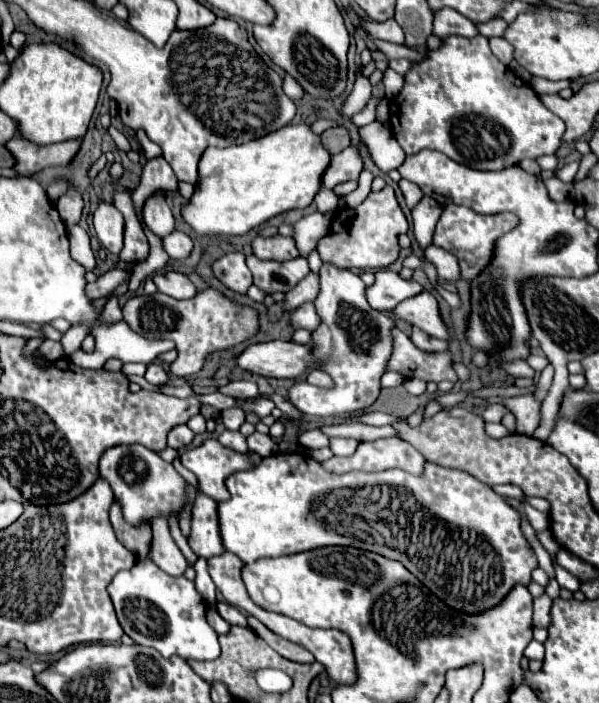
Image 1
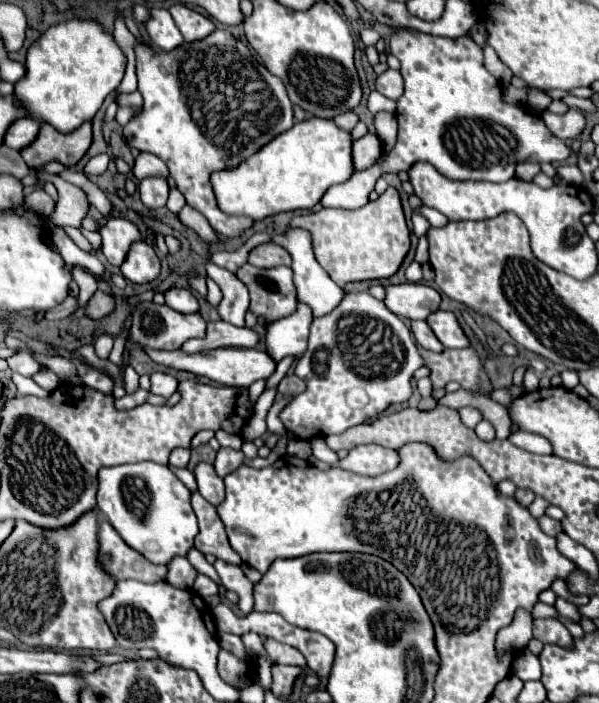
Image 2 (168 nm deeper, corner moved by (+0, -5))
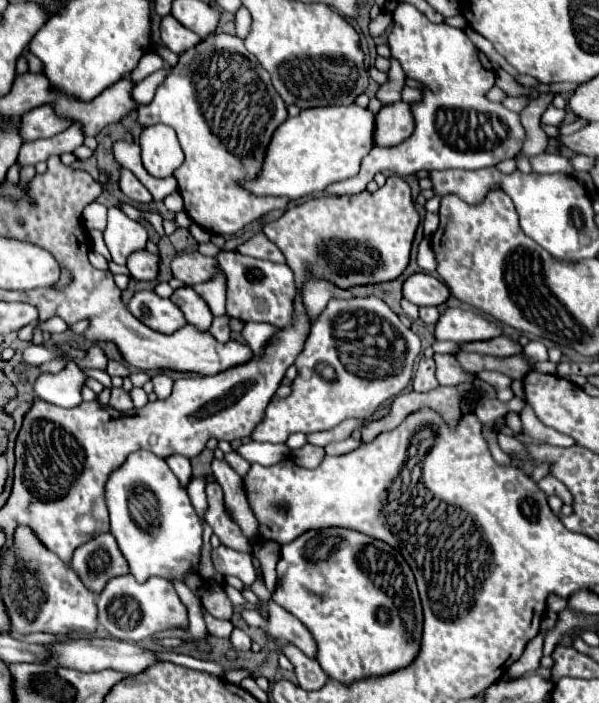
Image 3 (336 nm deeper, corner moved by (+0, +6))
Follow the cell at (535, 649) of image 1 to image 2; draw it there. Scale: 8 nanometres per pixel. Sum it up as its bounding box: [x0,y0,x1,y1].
[511,648,541,682]

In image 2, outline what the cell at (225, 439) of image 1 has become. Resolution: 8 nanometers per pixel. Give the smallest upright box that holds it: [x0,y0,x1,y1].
[215,448,245,478]

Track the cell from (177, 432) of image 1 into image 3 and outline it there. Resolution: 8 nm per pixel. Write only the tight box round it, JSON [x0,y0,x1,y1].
[167,455,191,487]

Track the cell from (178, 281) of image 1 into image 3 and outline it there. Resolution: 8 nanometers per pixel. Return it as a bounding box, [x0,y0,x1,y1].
[171,287,213,331]

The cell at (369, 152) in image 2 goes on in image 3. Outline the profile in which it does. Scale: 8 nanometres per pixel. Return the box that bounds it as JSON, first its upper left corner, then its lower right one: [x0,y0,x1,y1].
[375,101,413,145]

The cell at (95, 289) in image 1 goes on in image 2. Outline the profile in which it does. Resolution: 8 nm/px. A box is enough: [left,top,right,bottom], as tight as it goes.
[45,296,79,320]

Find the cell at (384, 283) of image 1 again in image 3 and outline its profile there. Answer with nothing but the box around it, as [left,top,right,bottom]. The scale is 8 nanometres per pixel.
[403,273,449,307]

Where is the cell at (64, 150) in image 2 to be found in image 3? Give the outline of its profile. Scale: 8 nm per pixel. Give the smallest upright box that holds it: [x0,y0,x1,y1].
[55,79,139,137]

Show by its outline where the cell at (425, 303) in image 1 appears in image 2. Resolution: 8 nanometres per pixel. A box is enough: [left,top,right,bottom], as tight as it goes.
[427,310,469,348]

